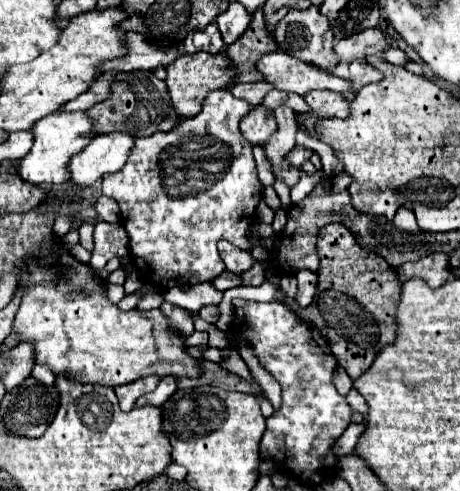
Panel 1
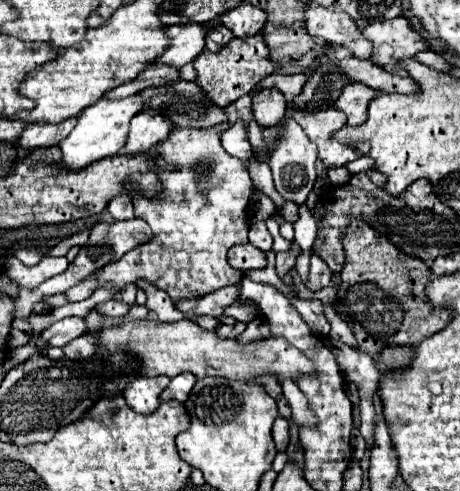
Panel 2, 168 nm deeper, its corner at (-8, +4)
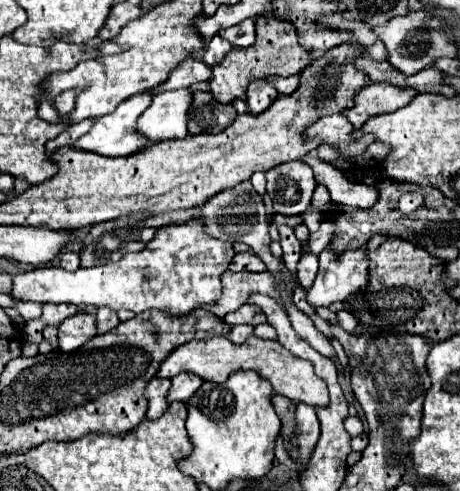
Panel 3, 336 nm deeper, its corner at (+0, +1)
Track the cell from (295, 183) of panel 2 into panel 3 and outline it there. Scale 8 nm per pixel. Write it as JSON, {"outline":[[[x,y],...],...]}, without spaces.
{"outline":[[[288,161],[266,173],[266,187],[274,201],[274,213],[290,217],[302,215],[308,209],[316,181],[306,163]]]}

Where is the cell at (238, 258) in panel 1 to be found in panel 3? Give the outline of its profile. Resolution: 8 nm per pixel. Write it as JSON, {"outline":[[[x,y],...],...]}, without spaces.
{"outline":[[[248,251],[248,253],[236,253],[228,269],[230,271],[254,271],[254,273],[262,273],[262,271],[266,271],[266,265],[262,263],[262,259],[258,255]]]}

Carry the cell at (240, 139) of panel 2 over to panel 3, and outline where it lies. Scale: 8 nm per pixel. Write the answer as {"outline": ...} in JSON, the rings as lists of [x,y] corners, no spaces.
{"outline":[[[176,89],[154,95],[152,105],[138,119],[138,131],[146,135],[150,143],[186,137],[188,109],[194,97],[192,93],[192,89]]]}

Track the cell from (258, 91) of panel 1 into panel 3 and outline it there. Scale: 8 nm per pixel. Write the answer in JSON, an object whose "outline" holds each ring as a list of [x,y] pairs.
{"outline":[[[292,75],[292,77],[268,77],[268,83],[272,83],[278,89],[278,93],[292,95],[300,81],[298,81],[296,75]]]}

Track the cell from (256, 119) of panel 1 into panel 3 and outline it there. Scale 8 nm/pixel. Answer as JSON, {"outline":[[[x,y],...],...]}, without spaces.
{"outline":[[[256,79],[256,81],[252,81],[252,83],[248,85],[248,91],[246,91],[248,109],[250,109],[250,113],[254,113],[254,115],[266,111],[276,97],[278,97],[278,91],[276,91],[266,79]]]}

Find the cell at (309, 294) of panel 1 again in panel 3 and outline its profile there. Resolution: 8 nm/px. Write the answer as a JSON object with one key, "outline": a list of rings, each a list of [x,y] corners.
{"outline":[[[302,255],[298,269],[296,269],[296,275],[298,275],[298,281],[304,289],[312,287],[316,271],[318,271],[318,257],[316,255]]]}

